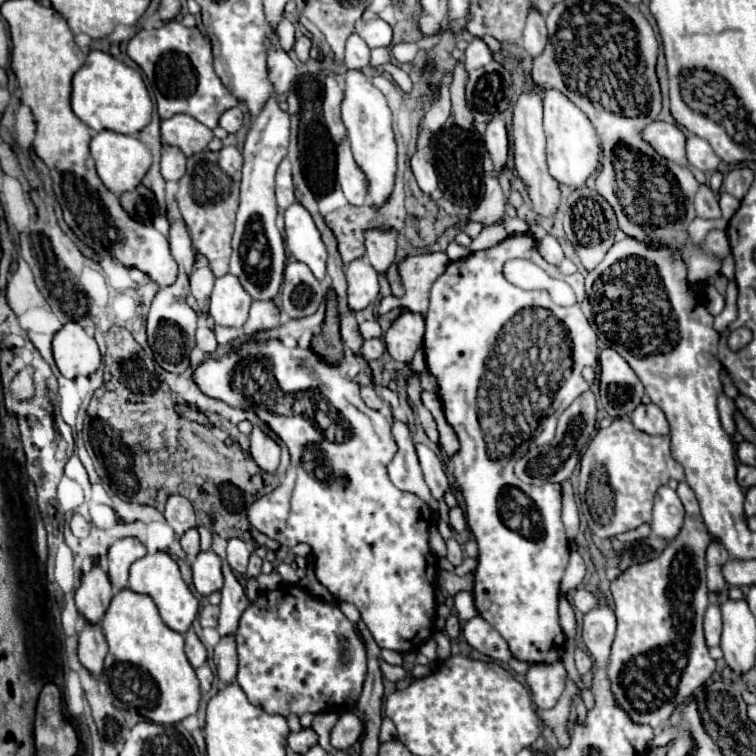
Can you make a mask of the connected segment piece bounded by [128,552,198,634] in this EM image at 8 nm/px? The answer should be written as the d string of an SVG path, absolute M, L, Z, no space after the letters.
M156 552L156 554L146 554L144 558L140 558L138 562L134 562L130 566L130 580L128 580L128 588L138 592L138 594L146 594L154 600L164 624L180 634L184 634L196 614L198 614L198 600L194 598L194 594L190 592L190 588L186 586L186 582L180 576L178 564L166 554L166 552Z

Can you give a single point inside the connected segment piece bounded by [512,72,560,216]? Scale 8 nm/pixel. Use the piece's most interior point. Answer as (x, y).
(529, 143)

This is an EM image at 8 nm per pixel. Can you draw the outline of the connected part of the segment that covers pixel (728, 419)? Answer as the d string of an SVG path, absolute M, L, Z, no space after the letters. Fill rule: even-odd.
M724 392L720 394L718 398L718 410L720 410L720 420L722 420L722 426L724 430L732 436L736 432L736 424L734 424L734 400L728 398Z

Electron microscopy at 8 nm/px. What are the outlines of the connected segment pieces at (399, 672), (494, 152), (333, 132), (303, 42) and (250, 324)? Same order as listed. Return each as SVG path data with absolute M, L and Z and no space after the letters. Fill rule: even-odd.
M380 660L380 668L382 668L382 674L384 674L390 682L396 683L407 677L403 666L390 666L390 664L386 664L384 660Z
M494 118L488 122L484 132L484 146L494 160L494 168L502 170L508 156L508 132L502 118Z
M326 78L324 82L326 86L326 94L324 94L324 120L326 126L330 130L330 136L336 144L342 144L342 140L346 138L346 128L344 122L340 118L340 104L342 104L342 90L338 88L338 84L334 82L334 78Z
M300 36L300 38L296 40L296 44L294 44L294 52L296 52L296 56L298 56L300 62L306 62L306 60L308 60L310 46L312 46L312 42L310 42L308 36Z
M256 300L250 308L250 318L244 324L244 334L254 336L258 332L266 332L280 326L280 310L274 302Z

